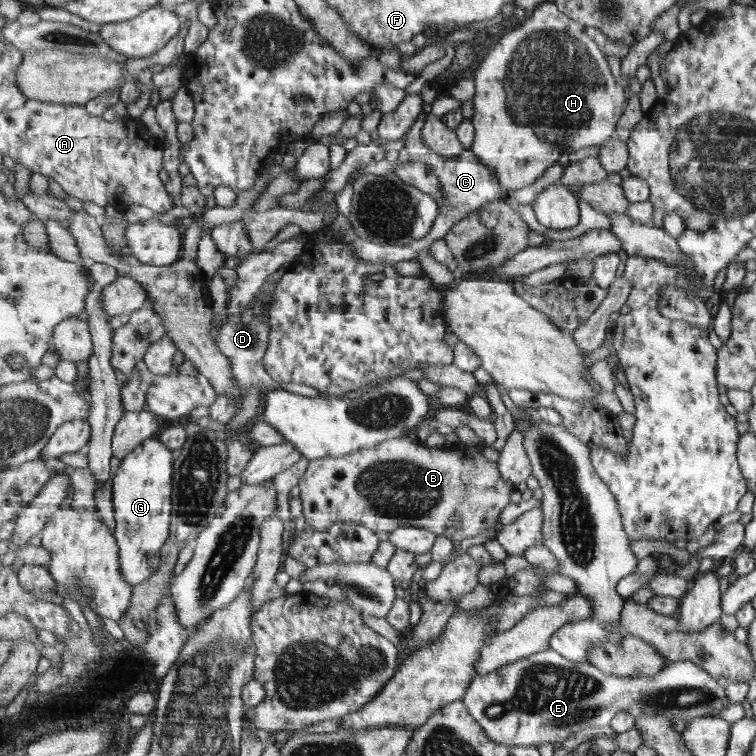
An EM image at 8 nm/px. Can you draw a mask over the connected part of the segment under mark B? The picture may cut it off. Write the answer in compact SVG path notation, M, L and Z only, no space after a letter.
M411 437L391 438L373 448L339 458L312 460L300 480L300 496L305 522L316 530L328 530L335 522L365 522L364 526L375 531L381 538L399 528L418 527L428 529L449 541L459 541L464 545L482 540L486 532L497 525L503 509L511 504L511 494L516 485L503 478L499 462L491 462L477 446L467 446L458 442L454 446L441 449L428 448Z

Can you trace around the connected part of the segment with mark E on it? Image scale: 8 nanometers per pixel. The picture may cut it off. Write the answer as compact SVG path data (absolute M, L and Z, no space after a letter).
M549 648L509 666L503 666L499 671L485 677L475 677L463 701L471 716L483 726L483 730L491 739L509 746L538 746L545 742L552 742L555 745L565 742L569 736L585 728L611 726L611 721L619 711L631 712L636 719L642 714L669 716L670 719L673 717L694 719L717 714L731 703L725 696L724 688L719 686L719 682L712 678L711 674L690 661L671 662L667 669L651 677L622 678L607 674L591 663L573 663L571 659Z

